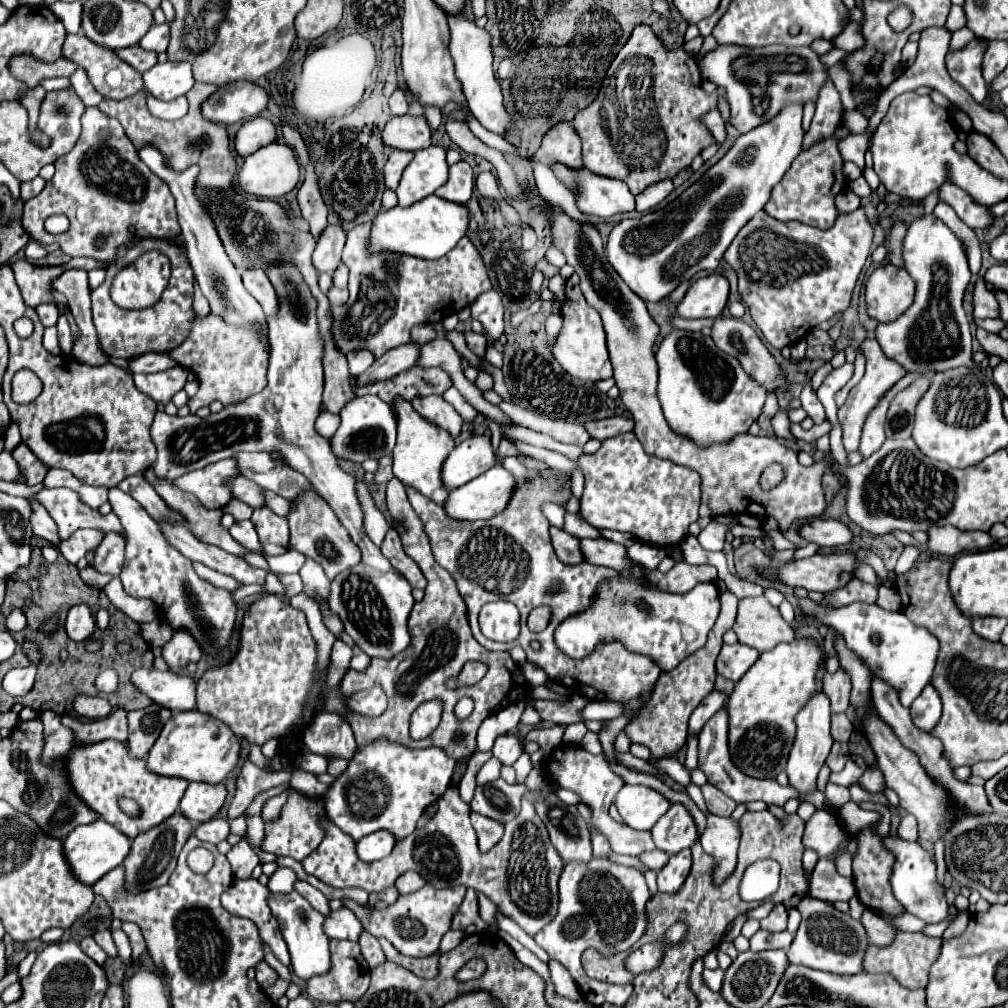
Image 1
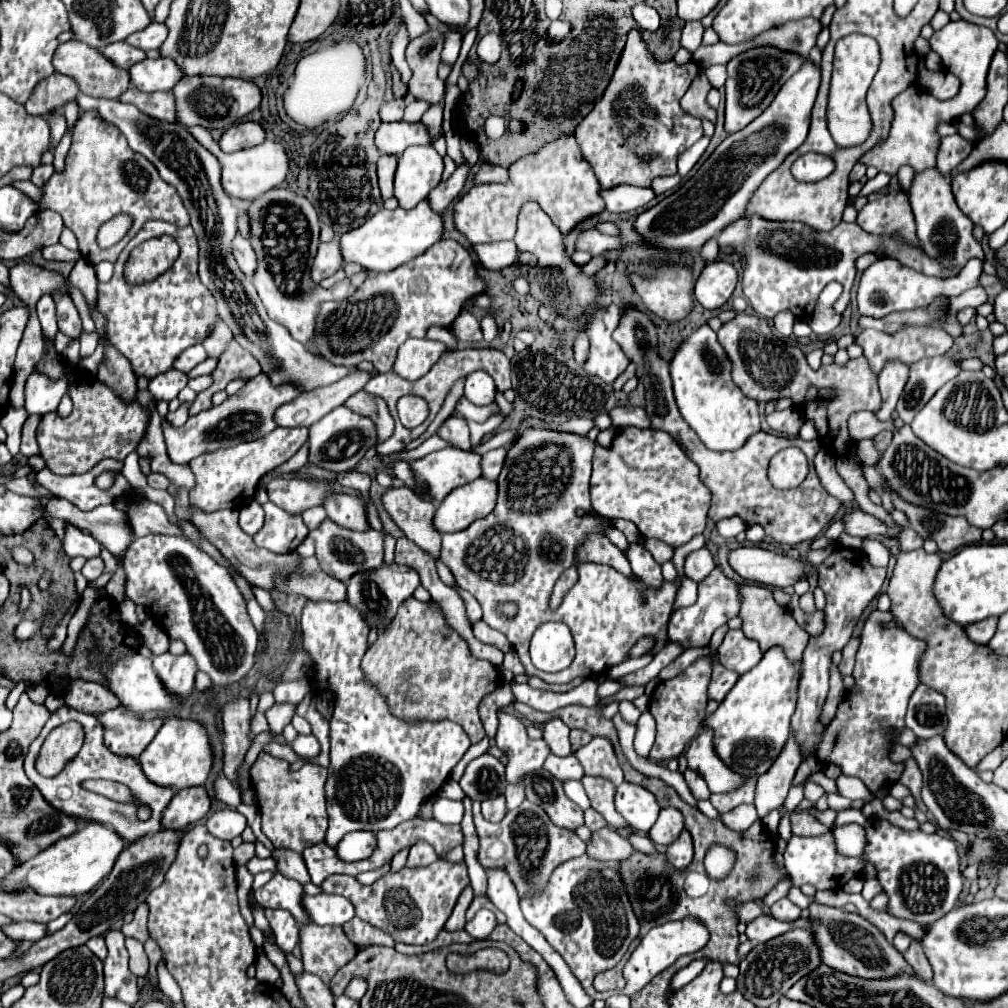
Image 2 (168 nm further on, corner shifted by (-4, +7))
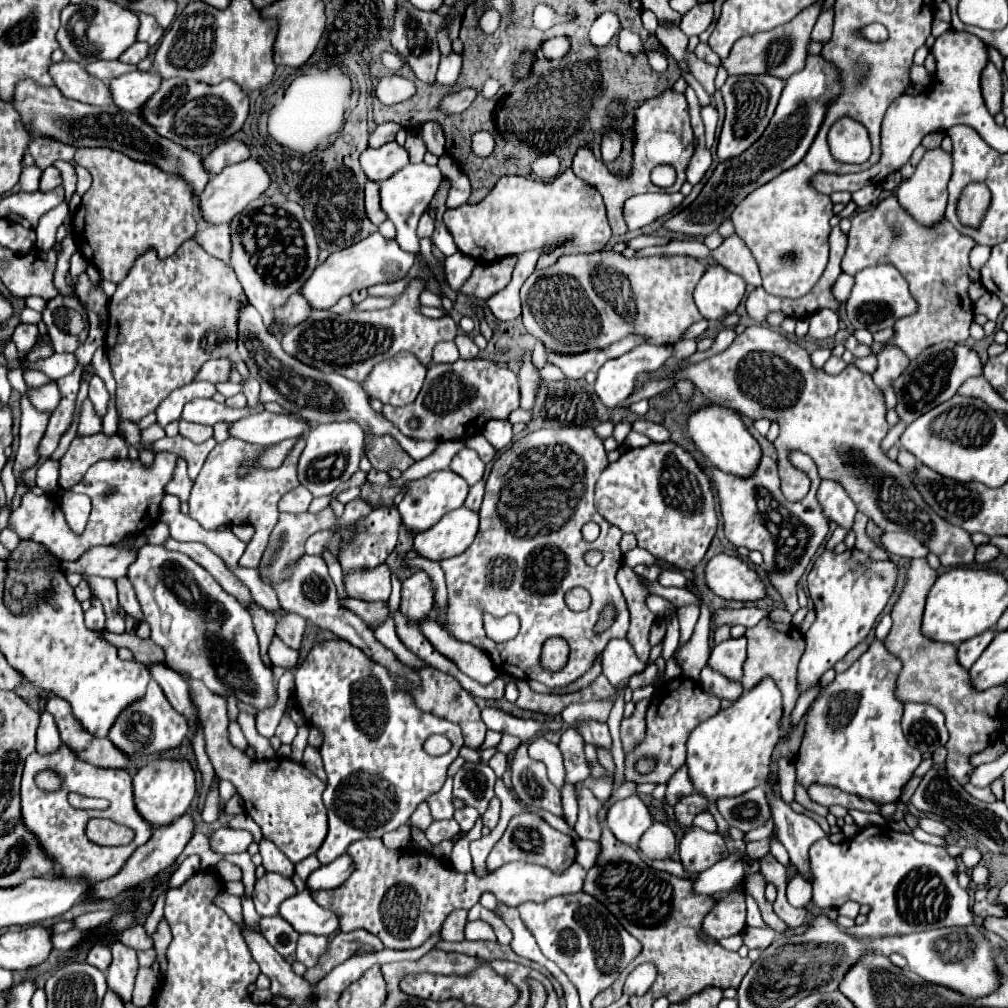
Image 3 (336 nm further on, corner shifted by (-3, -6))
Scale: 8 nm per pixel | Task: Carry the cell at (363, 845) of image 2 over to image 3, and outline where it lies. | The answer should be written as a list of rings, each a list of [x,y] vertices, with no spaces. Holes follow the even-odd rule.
[[[345,852],[341,854],[337,860],[333,860],[333,864],[321,866],[319,870],[315,870],[309,878],[307,878],[307,890],[327,890],[327,888],[337,888],[339,884],[343,884],[345,878],[351,876],[355,864],[353,858]]]

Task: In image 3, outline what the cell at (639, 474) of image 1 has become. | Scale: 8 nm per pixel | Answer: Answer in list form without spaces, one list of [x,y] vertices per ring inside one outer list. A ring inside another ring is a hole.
[[[673,442],[631,448],[617,462],[611,462],[595,484],[595,506],[621,532],[633,532],[639,548],[683,570],[695,568],[703,560],[717,530],[711,482],[697,460]]]

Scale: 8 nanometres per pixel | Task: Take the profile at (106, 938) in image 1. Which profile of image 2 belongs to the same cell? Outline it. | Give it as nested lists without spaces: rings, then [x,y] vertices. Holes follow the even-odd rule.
[[[110,929],[106,935],[108,955],[104,959],[104,995],[118,997],[120,1001],[134,1005],[138,1001],[138,977],[128,969],[128,951],[124,945],[124,933],[118,929]]]

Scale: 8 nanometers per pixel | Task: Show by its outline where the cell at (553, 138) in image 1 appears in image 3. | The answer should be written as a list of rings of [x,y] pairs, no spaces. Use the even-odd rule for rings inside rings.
[[[571,168],[551,182],[503,176],[479,204],[463,204],[447,210],[443,222],[457,248],[467,256],[471,256],[471,250],[477,250],[475,258],[479,262],[493,262],[495,258],[517,252],[553,246],[551,252],[541,254],[539,268],[551,266],[563,254],[597,252],[611,238],[601,194],[585,184],[585,180],[577,178]]]

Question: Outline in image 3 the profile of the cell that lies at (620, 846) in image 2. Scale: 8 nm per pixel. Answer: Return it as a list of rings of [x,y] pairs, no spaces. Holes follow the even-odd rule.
[[[578,839],[575,841],[575,848],[577,848],[577,858],[575,858],[575,860],[577,860],[585,870],[593,868],[593,864],[595,864],[599,852],[601,852],[599,842]]]

